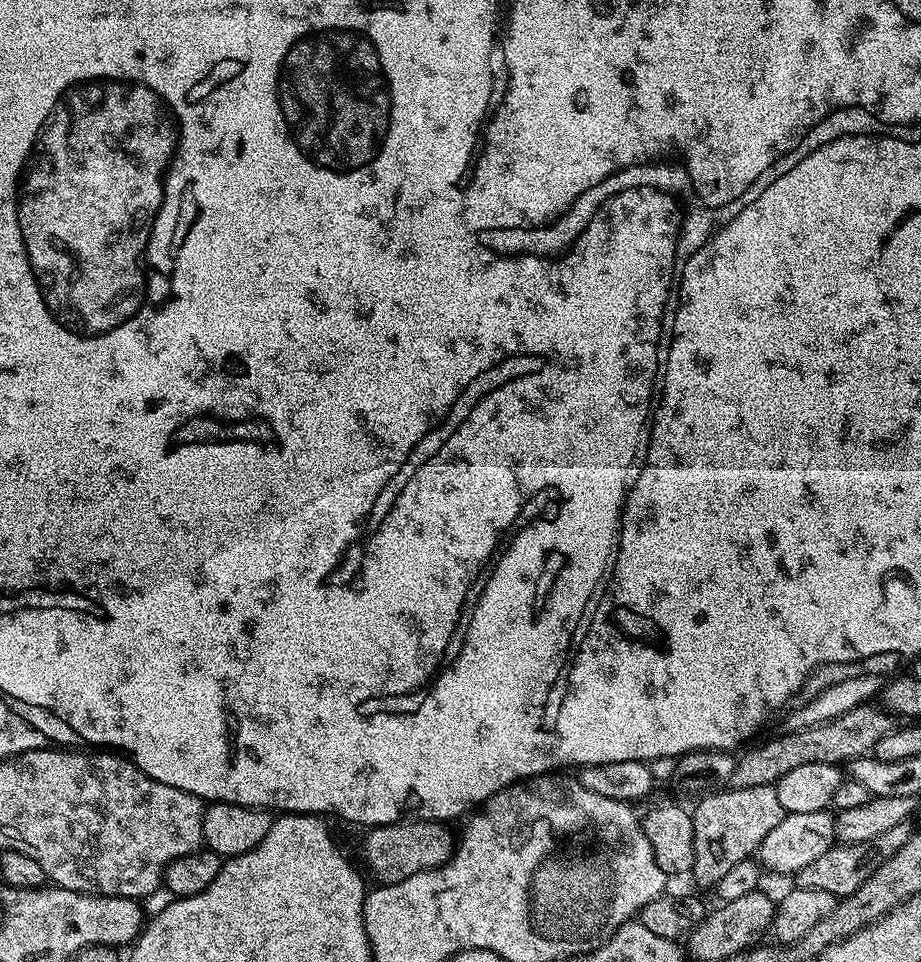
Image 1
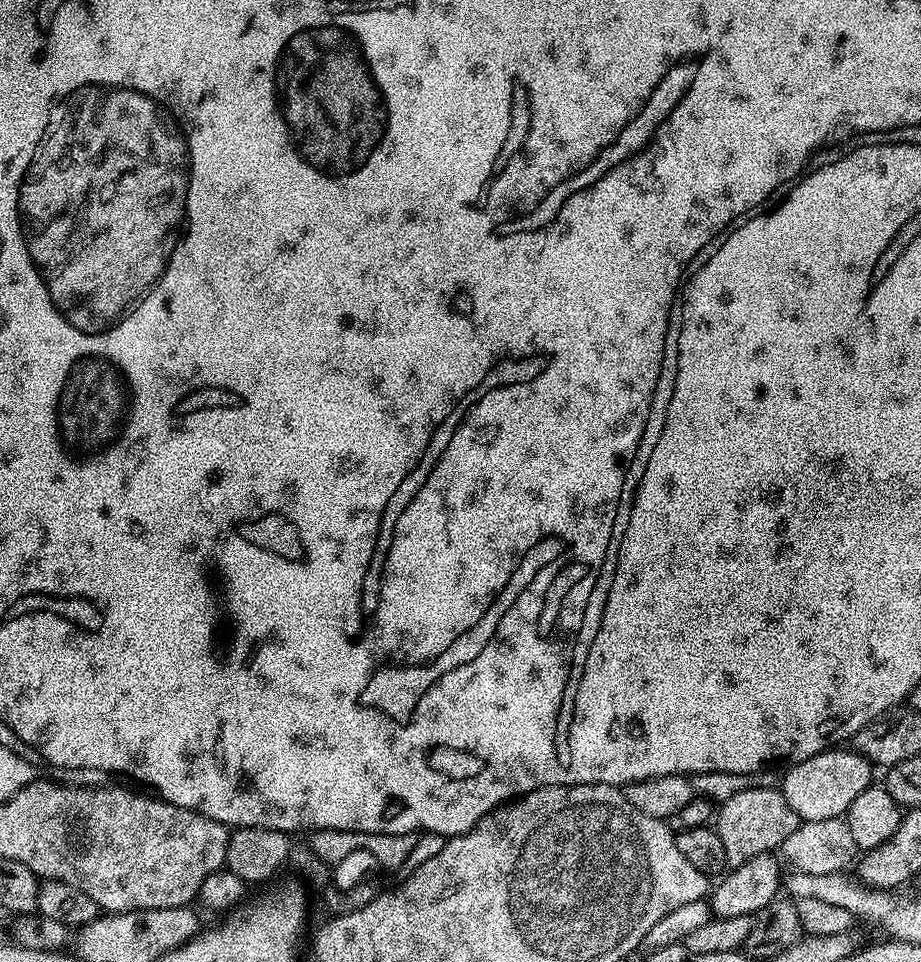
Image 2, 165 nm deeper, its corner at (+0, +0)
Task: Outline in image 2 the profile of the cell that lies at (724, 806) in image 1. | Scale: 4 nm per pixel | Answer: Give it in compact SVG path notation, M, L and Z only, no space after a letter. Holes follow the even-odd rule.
M775 788L743 790L721 803L714 816L714 827L718 838L722 838L729 869L742 866L751 856L775 853L801 822L800 816L790 810L783 791Z

